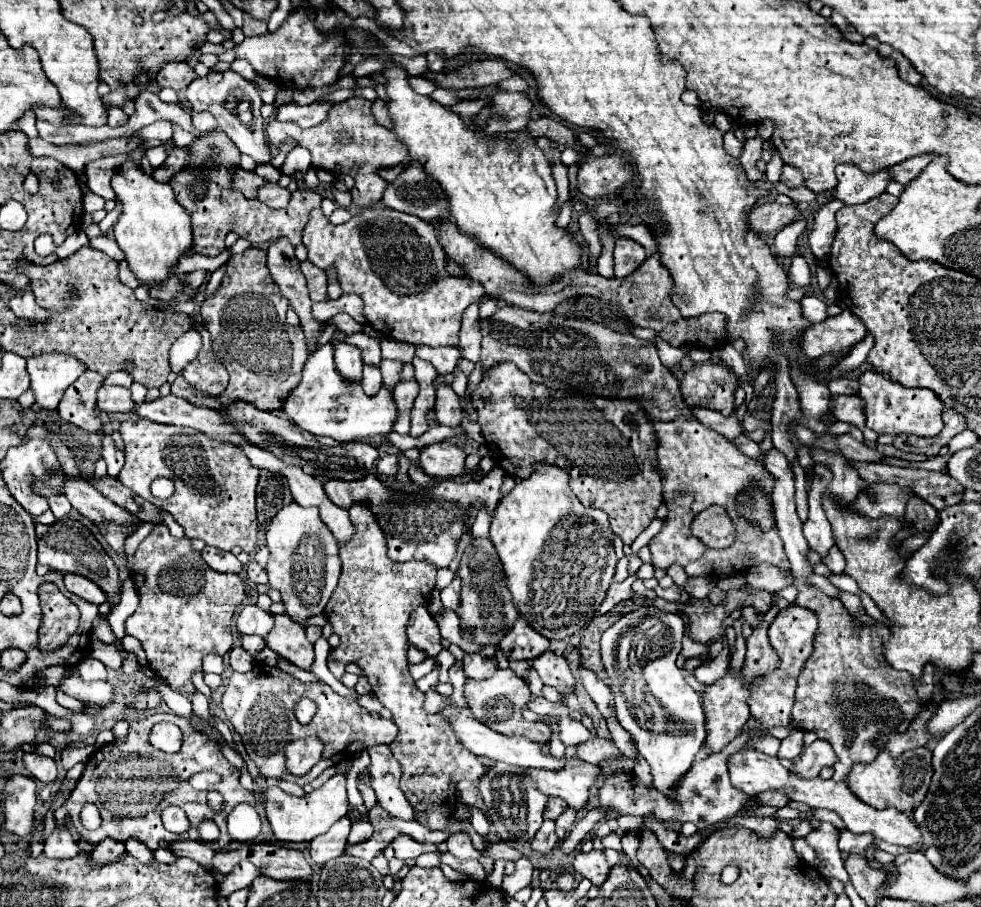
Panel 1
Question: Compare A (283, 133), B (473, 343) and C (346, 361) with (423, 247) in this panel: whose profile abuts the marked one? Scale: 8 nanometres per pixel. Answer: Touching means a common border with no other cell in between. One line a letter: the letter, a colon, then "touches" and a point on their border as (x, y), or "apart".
A: touches (368, 208)
B: touches (461, 320)
C: apart

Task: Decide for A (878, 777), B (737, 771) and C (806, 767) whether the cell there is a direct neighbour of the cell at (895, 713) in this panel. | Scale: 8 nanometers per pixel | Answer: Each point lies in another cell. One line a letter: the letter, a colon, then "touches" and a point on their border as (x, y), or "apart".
A: touches (858, 763)
B: touches (838, 781)
C: touches (832, 748)

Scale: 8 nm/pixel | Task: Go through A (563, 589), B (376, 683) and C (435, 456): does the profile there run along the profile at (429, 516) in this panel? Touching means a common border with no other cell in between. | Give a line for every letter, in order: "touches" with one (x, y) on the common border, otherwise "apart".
A: touches (497, 503)
B: touches (387, 536)
C: touches (448, 478)

